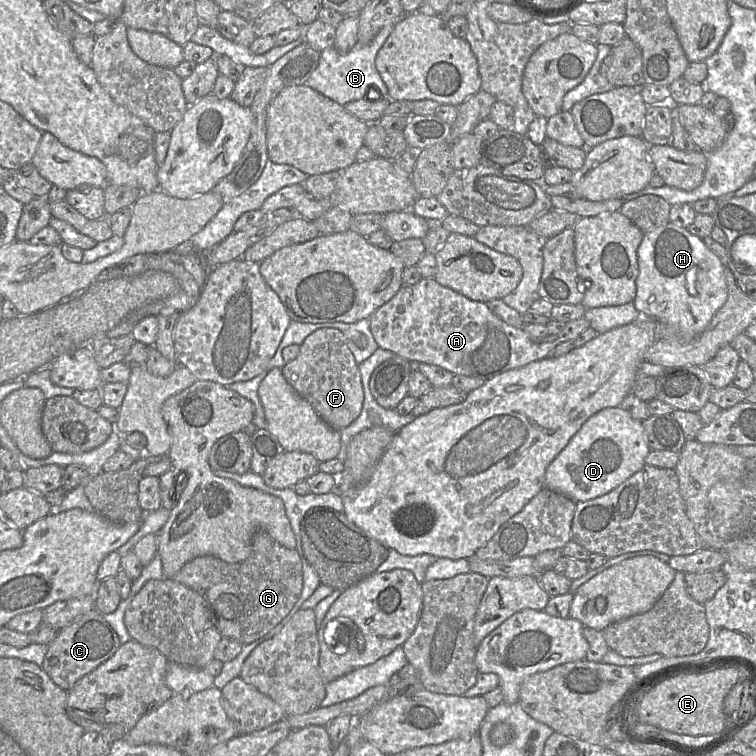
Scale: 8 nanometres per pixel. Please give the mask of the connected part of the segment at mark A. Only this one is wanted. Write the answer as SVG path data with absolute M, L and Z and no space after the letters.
M423 278L413 285L402 285L397 294L370 316L370 330L378 344L409 361L442 367L454 375L484 380L520 368L551 355L559 344L574 340L590 327L581 317L566 323L557 334L543 338L528 335L499 318L485 302L471 300L439 284L434 278Z

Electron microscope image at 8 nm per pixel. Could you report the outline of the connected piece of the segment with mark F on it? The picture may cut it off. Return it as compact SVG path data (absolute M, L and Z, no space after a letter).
M322 328L308 335L300 345L299 355L287 362L281 370L294 390L307 400L322 420L333 429L342 430L360 415L364 390L359 365L340 330Z

